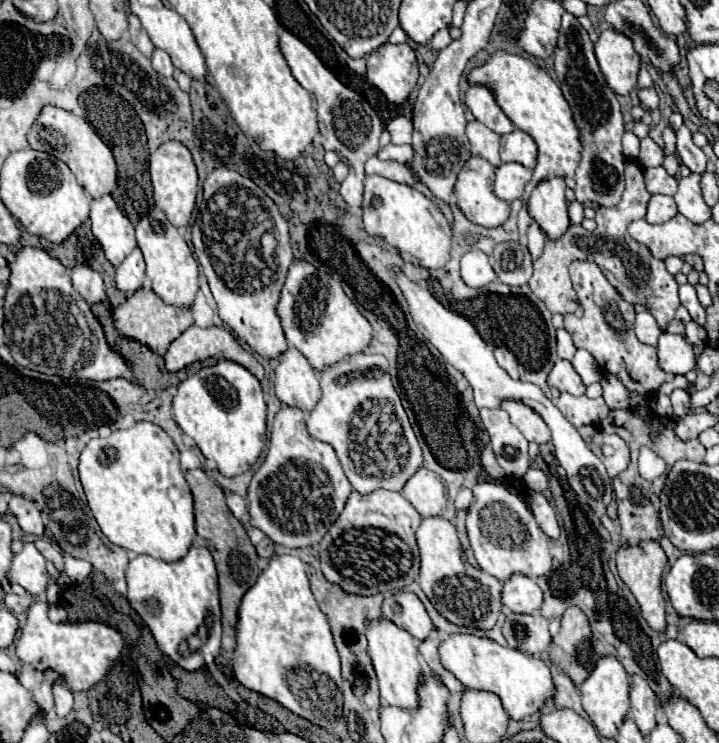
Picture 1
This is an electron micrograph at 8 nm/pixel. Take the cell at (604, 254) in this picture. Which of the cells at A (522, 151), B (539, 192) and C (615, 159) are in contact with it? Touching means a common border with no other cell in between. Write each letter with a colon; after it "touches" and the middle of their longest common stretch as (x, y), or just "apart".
A: apart
B: touches (555, 239)
C: touches (623, 190)

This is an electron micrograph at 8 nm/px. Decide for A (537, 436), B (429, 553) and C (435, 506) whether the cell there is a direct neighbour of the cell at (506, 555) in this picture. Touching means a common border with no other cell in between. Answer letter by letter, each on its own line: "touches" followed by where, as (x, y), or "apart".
A: apart
B: touches (487, 573)
C: apart

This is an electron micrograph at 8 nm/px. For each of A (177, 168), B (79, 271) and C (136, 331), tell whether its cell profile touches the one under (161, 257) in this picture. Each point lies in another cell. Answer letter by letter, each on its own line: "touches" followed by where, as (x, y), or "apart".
A: touches (167, 217)
B: apart
C: touches (165, 301)

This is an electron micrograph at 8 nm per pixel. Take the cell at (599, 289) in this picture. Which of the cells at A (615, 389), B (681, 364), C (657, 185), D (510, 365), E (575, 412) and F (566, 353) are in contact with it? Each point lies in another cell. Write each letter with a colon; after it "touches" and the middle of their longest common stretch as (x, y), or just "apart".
A: touches (618, 379)
B: touches (659, 364)
C: apart
D: apart
E: apart
F: touches (571, 338)

